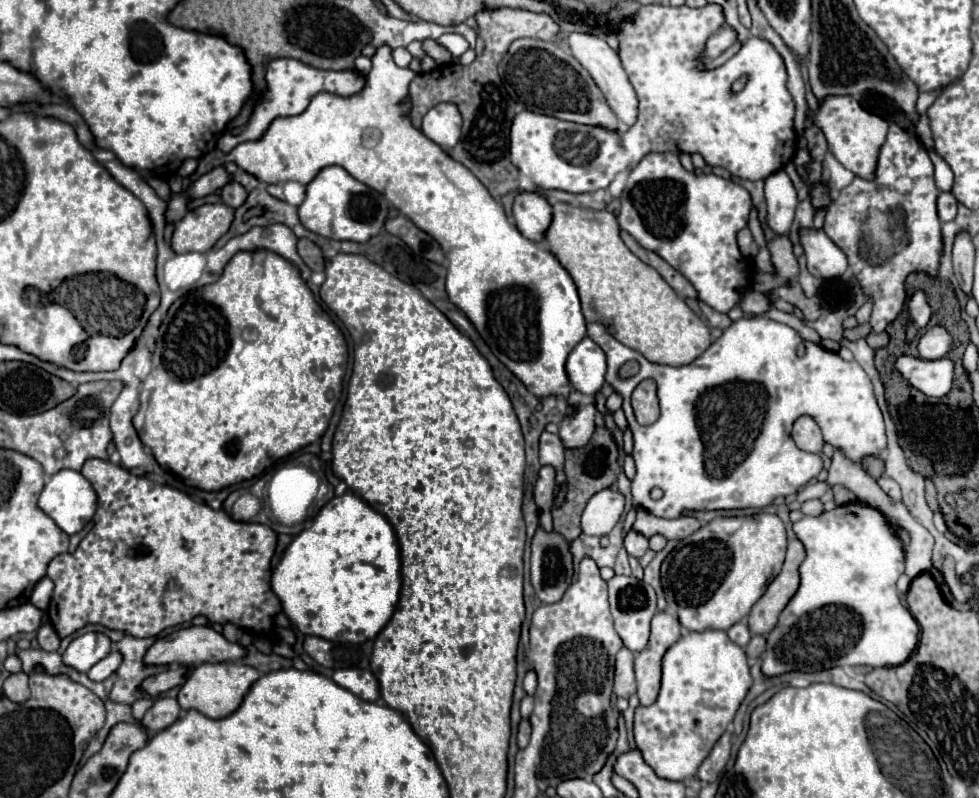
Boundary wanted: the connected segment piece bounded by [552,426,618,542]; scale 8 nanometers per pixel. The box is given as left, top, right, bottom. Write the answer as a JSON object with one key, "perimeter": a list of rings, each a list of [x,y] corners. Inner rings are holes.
{"perimeter":[[[596,426],[590,444],[584,448],[566,448],[566,478],[568,478],[568,494],[564,508],[552,508],[552,518],[554,518],[554,532],[564,536],[568,542],[574,542],[580,536],[580,514],[588,500],[612,486],[618,478],[618,446],[614,442],[612,432],[606,426]]]}

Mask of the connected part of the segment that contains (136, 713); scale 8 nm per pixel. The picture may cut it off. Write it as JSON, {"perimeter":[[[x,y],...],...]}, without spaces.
{"perimeter":[[[140,698],[140,700],[136,700],[136,702],[132,704],[132,716],[134,716],[134,720],[140,722],[142,716],[146,714],[146,710],[148,710],[150,706],[152,706],[152,700],[148,700],[148,698]]]}

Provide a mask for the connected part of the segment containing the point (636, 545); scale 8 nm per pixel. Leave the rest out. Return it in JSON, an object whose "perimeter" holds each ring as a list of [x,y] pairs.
{"perimeter":[[[630,530],[628,536],[624,538],[624,548],[628,550],[630,556],[634,556],[634,558],[642,558],[644,552],[648,550],[648,540],[646,540],[644,536],[636,534],[634,530]]]}

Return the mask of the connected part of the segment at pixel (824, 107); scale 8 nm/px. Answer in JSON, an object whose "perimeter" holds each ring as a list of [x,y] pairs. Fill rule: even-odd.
{"perimeter":[[[826,96],[820,102],[820,110],[814,116],[814,122],[824,130],[828,146],[842,166],[860,178],[872,178],[872,172],[876,170],[878,150],[884,144],[888,132],[888,122],[884,118],[864,110],[862,104],[852,96]]]}

